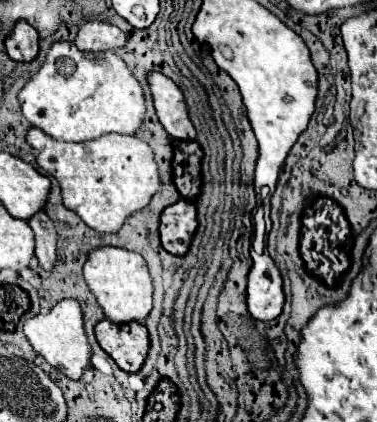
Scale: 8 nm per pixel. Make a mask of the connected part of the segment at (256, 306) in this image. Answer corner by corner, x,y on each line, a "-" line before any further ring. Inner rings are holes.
251,271
247,273
245,303
253,319
259,321
275,319
283,309
283,301
285,297
281,277
251,277

